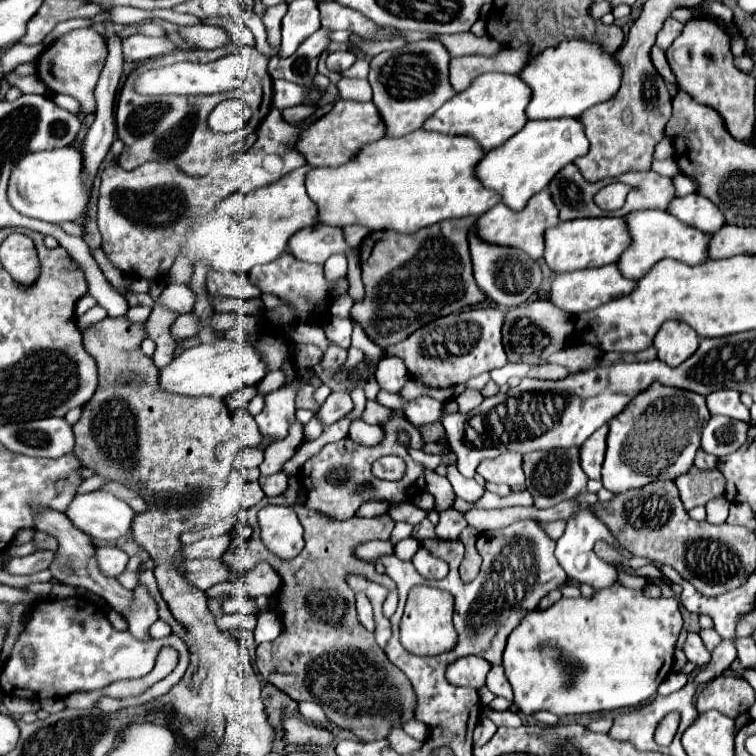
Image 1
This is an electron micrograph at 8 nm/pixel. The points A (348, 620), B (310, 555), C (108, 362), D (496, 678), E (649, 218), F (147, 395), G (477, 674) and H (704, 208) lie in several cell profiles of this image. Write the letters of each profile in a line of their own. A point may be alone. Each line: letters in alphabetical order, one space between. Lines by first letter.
A B
C F
D
E
G
H

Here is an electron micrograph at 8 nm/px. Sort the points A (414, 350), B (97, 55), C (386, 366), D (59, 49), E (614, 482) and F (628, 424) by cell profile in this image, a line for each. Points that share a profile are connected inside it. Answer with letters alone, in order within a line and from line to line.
A
B D
C
E F

